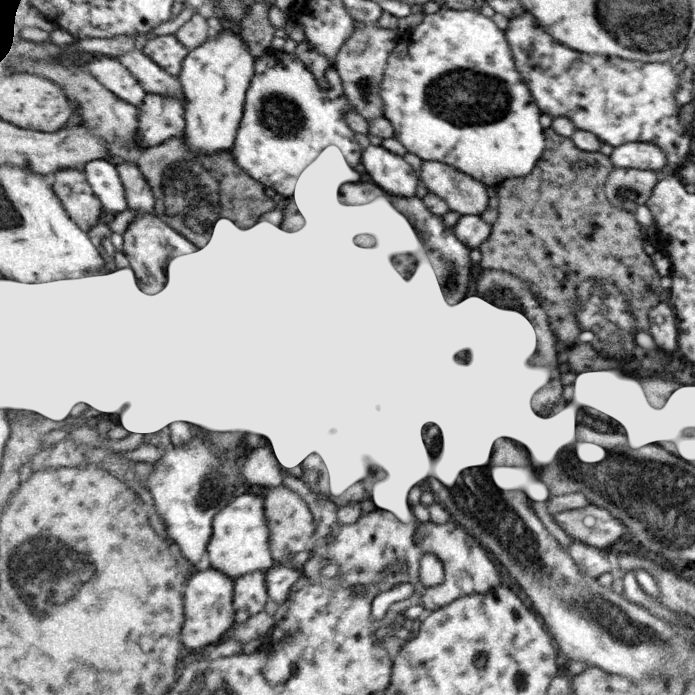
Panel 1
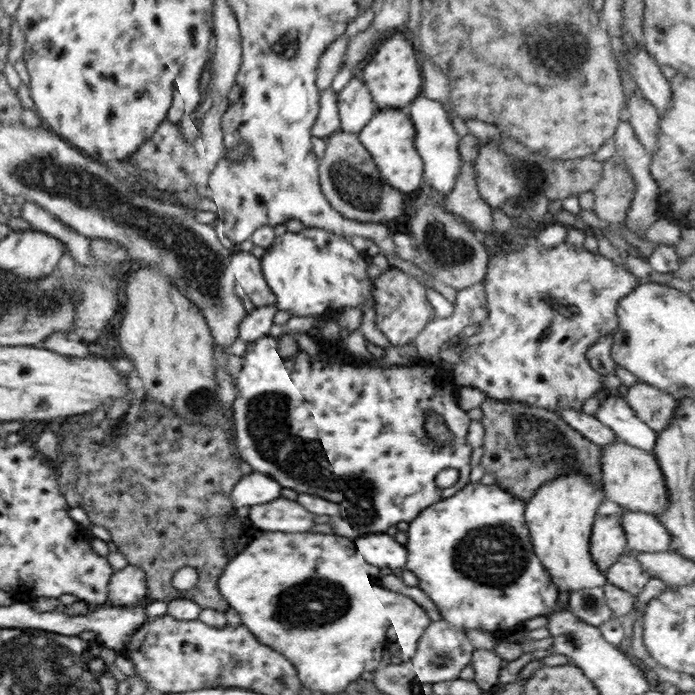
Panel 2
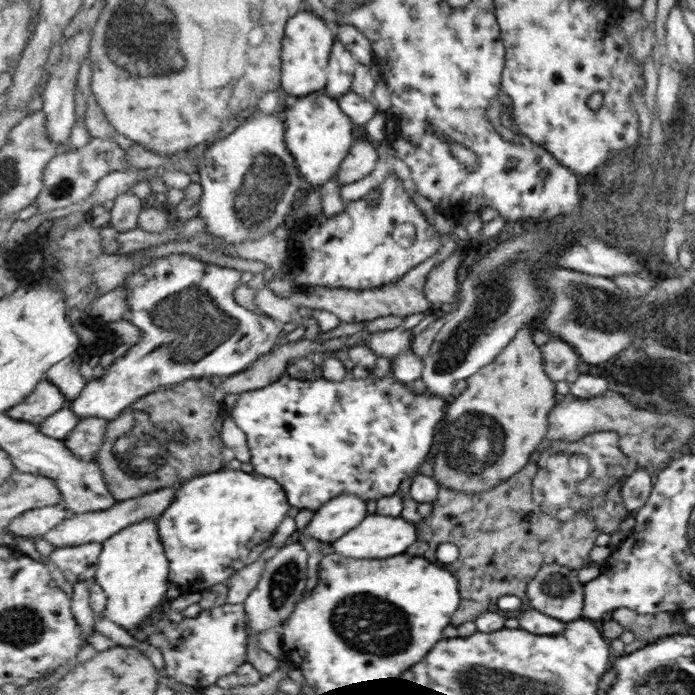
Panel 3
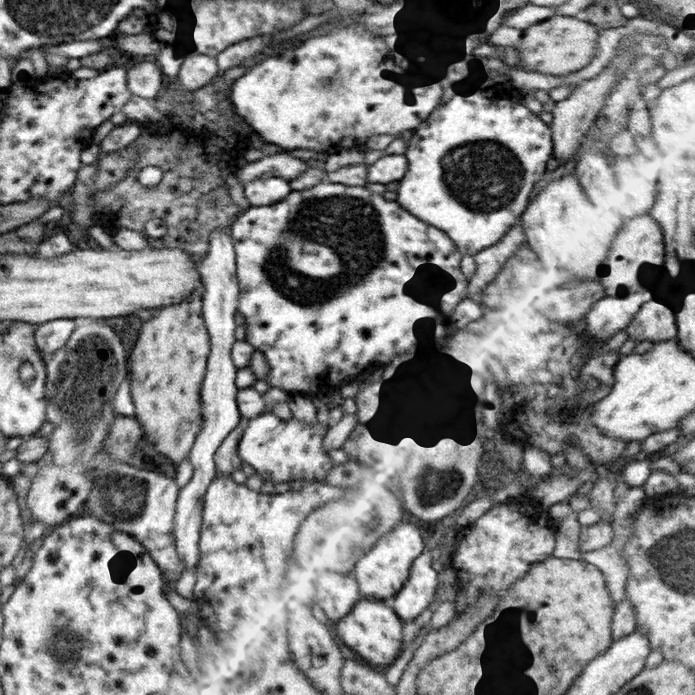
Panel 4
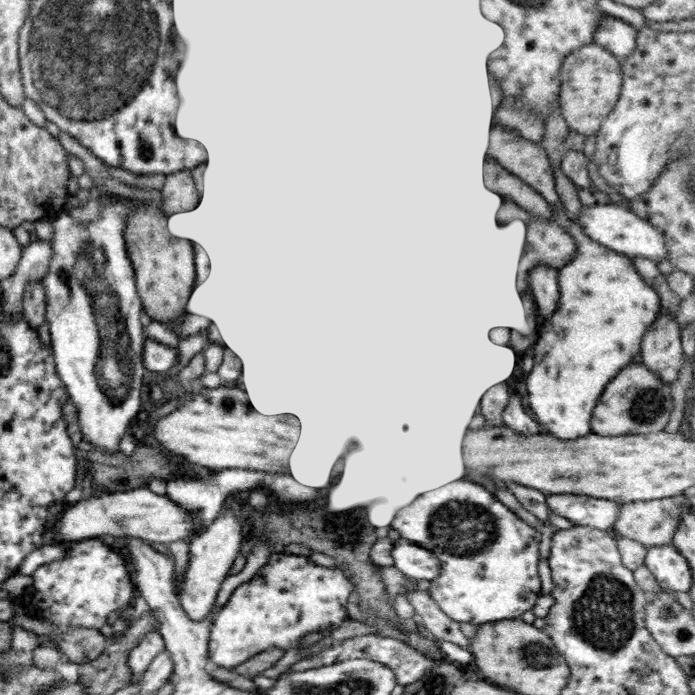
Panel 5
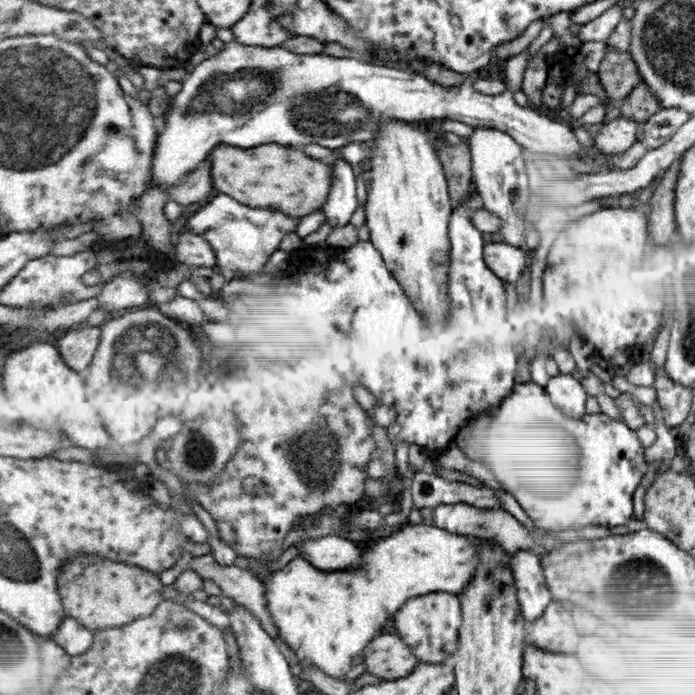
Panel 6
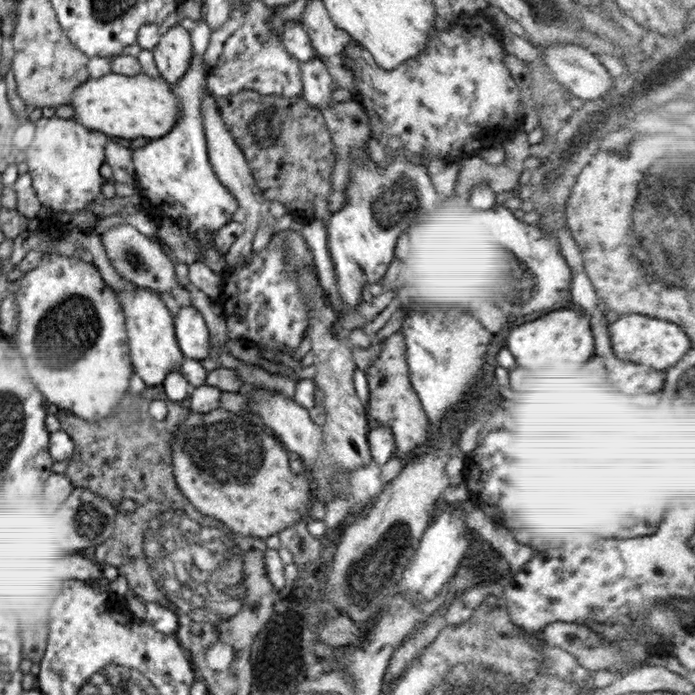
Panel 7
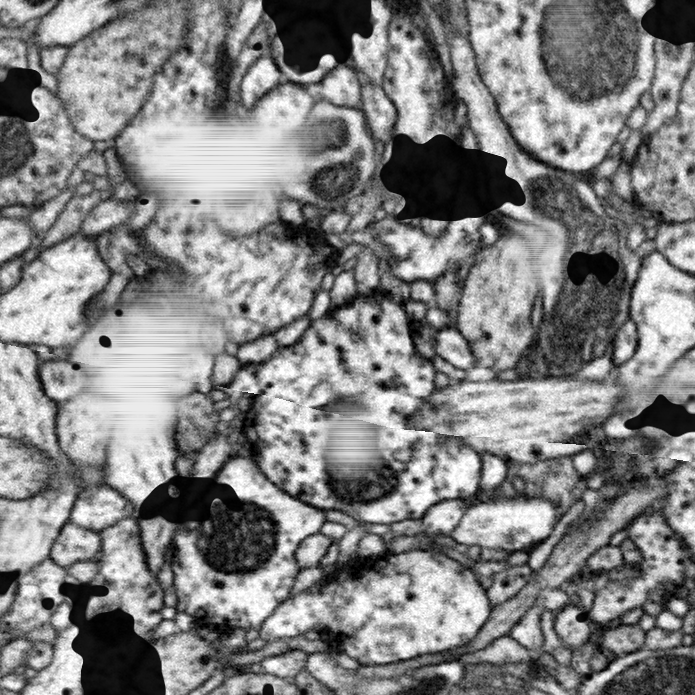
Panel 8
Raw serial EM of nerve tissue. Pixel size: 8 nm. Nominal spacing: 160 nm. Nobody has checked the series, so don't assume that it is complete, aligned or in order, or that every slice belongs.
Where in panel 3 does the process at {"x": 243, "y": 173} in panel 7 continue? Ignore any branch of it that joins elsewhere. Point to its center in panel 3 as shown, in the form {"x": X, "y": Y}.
{"x": 79, "y": 530}

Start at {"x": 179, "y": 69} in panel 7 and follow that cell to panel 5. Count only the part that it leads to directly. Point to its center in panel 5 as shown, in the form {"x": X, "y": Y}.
{"x": 652, "y": 523}

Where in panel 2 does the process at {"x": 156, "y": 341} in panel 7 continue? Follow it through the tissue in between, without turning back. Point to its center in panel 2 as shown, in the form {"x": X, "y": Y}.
{"x": 278, "y": 515}

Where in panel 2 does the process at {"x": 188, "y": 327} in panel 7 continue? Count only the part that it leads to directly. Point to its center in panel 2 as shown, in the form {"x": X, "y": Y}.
{"x": 381, "y": 551}

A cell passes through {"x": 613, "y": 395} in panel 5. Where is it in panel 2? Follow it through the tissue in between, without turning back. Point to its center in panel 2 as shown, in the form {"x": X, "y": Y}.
{"x": 629, "y": 477}

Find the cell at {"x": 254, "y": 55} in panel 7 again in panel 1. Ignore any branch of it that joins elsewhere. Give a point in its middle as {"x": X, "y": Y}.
{"x": 140, "y": 194}

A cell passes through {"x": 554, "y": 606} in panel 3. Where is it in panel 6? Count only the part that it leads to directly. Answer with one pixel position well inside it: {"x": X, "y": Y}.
{"x": 618, "y": 135}

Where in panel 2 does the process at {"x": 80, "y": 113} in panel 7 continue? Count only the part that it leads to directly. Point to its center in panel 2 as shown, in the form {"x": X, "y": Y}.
{"x": 557, "y": 518}

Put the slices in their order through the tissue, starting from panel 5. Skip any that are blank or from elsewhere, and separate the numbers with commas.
5, 6, 8, 4, 2, 1, 3, 7

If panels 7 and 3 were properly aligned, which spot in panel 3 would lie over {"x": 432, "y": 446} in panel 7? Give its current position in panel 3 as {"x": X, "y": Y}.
{"x": 434, "y": 251}

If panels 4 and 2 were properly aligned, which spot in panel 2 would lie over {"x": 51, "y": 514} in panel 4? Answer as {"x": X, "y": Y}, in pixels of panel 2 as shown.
{"x": 60, "y": 156}

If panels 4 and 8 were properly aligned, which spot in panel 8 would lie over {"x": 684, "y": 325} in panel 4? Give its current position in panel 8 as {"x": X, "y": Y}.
{"x": 36, "y": 382}

